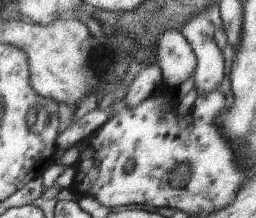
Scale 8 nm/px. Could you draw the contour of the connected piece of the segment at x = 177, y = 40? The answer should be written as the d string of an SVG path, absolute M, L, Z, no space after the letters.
M167 30L157 42L157 61L162 72L163 83L176 89L195 74L197 59L183 33Z

